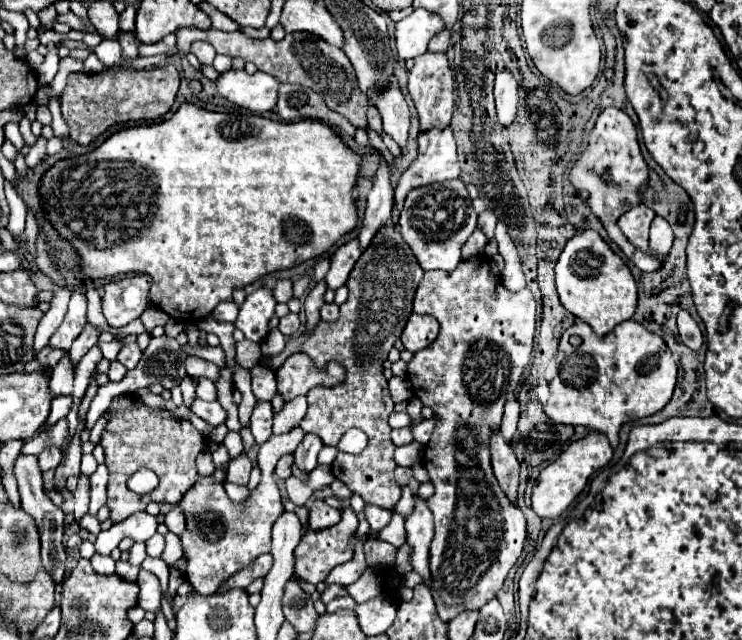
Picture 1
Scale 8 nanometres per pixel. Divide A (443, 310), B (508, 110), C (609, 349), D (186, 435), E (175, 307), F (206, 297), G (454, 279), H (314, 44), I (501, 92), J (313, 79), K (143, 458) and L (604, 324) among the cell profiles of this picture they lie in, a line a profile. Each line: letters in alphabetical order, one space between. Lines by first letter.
A G
B I
C
D K
E F
H J
L

